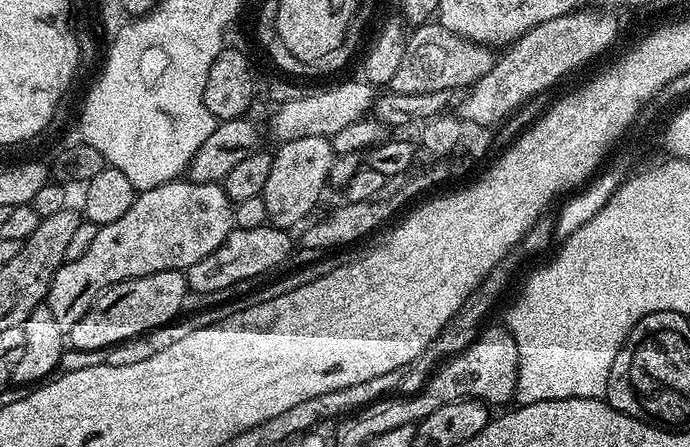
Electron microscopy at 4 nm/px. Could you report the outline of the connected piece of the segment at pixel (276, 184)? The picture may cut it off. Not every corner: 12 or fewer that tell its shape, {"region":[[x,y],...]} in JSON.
{"region":[[327,136],[275,149],[262,203],[292,230],[315,210],[334,159]]}

